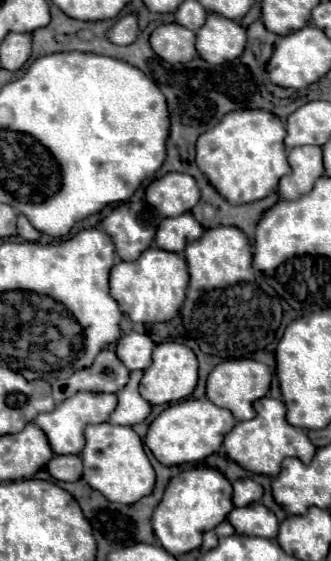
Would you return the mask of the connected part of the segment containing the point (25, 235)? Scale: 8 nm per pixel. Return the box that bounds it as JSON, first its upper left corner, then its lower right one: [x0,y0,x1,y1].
[16,215,40,241]

